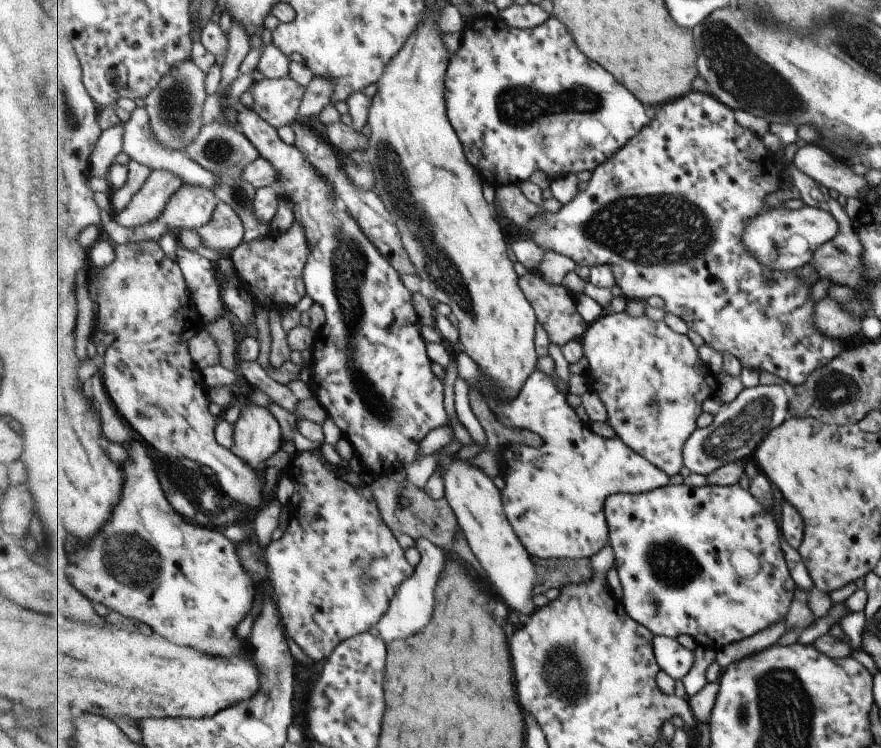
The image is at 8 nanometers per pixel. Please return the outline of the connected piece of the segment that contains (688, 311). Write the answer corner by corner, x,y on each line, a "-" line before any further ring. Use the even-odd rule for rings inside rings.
693,90
685,98
677,98
677,100
666,102
665,105
660,105
660,109
650,125
646,126
637,137
632,138
627,146
619,149
617,154
609,157
609,160
599,166
595,172
592,172
588,187
579,191
571,202
563,205
558,212
549,212
541,207
541,216
535,220
535,224
529,228
526,236
535,240
544,249
555,250
555,252
569,256
577,264
587,266
589,269
597,265
611,266
615,272
615,278
618,279
618,286
622,289
626,299
647,302
648,298
655,295
660,296
665,300
665,309
668,312
685,321
689,330
695,330
702,337
702,341
718,353
728,353
739,358
744,368
770,372
790,385
799,386
805,384
815,370
829,365
835,357
847,349
849,339
829,338
815,329
813,312
815,312
817,300
811,298
813,285
803,284
795,271
775,272
769,266
763,266
755,258
755,254
751,254
751,250
747,250
747,246
743,244
743,234
747,234
747,224
753,218
759,218
759,214
763,214
767,210
775,210
775,207
765,205
765,196
784,188
783,172
782,161
778,153
765,148
760,136
743,128
735,120
735,112
730,106
709,92

